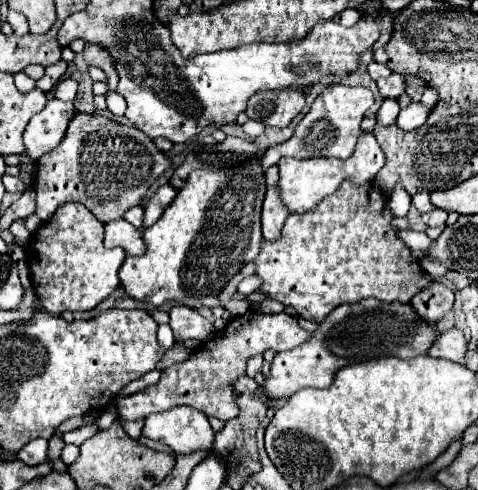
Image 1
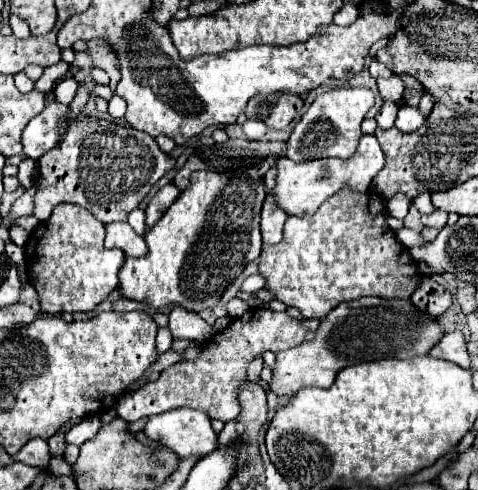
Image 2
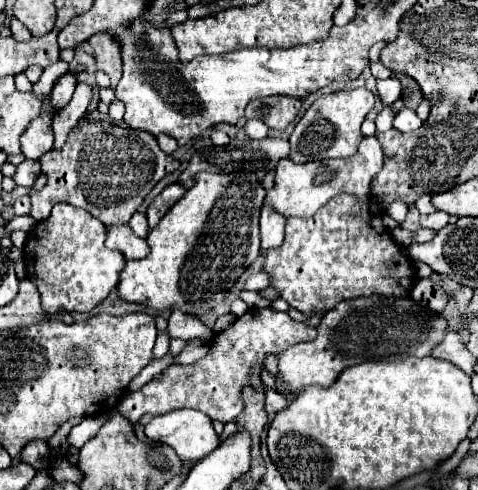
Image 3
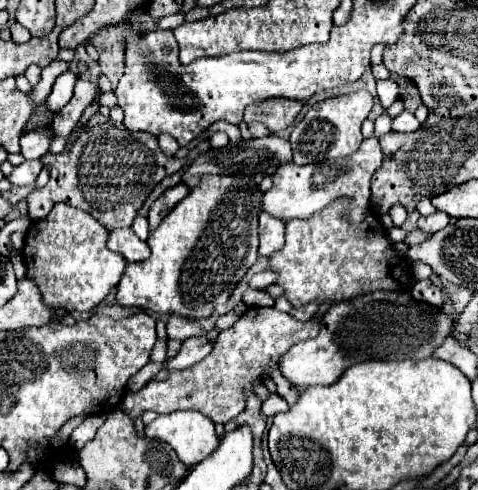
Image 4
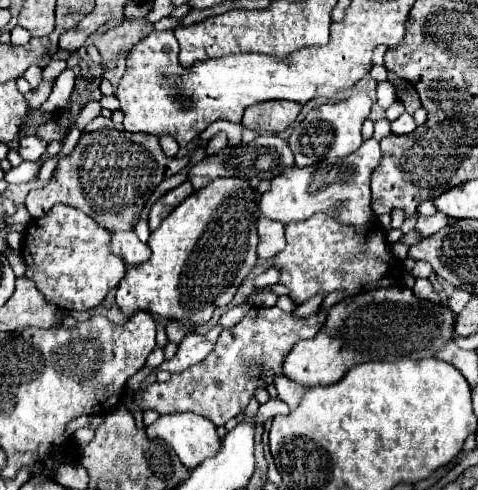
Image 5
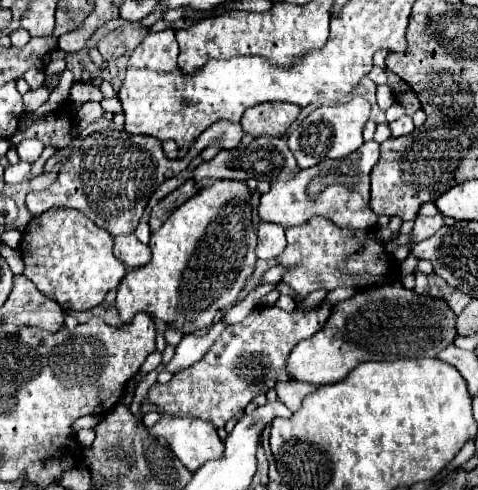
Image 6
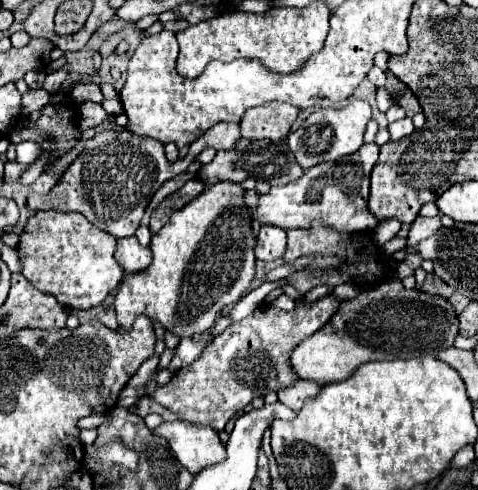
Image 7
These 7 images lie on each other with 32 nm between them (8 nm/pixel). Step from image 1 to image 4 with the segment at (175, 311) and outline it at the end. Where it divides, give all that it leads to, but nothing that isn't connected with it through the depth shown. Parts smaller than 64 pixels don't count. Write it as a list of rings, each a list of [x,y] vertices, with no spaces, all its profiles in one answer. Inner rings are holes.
[[[184,316],[168,318],[168,338],[188,340],[192,336],[206,336],[208,332],[200,326],[198,320],[184,320]]]

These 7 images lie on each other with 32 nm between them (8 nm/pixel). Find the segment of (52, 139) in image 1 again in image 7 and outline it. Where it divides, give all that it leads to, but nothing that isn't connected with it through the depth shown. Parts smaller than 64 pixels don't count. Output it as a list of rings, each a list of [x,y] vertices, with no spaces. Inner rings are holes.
[[[20,142],[16,144],[16,162],[22,162],[22,164],[32,164],[38,156],[40,156],[42,148],[38,142]]]

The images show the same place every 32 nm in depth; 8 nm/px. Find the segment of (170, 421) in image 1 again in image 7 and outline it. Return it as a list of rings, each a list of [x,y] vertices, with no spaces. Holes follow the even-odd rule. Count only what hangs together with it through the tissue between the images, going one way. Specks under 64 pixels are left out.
[[[164,420],[158,428],[152,430],[152,434],[166,438],[174,456],[192,474],[226,458],[226,448],[220,442],[216,430],[208,428],[206,424],[192,424],[188,420]]]

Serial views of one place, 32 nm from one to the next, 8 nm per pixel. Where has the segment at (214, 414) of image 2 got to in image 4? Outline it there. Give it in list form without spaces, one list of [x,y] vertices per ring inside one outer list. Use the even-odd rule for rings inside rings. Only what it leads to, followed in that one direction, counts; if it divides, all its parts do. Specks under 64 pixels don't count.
[[[248,308],[232,328],[218,334],[212,352],[204,360],[184,370],[170,370],[168,378],[162,382],[150,380],[142,390],[126,394],[120,408],[132,416],[132,420],[148,410],[156,414],[198,410],[212,422],[226,424],[244,410],[246,392],[252,390],[254,380],[264,380],[264,376],[268,376],[268,362],[280,360],[280,356],[300,340],[314,338],[318,326],[320,322],[298,322],[276,308]]]

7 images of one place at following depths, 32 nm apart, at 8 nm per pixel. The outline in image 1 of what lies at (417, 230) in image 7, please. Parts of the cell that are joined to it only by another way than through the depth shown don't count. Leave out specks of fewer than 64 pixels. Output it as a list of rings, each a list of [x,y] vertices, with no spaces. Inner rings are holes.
[[[434,208],[434,210],[426,212],[426,214],[422,214],[422,220],[428,226],[442,226],[446,222],[446,218],[448,218],[448,212],[444,212],[442,208]]]

